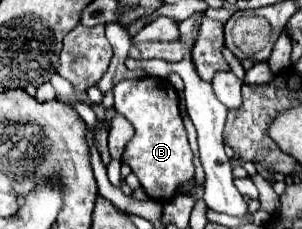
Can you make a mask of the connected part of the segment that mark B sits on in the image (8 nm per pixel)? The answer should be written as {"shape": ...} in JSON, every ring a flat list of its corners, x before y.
{"shape":[[143,76,137,80,121,80,113,88,115,110,121,112,133,126,135,136,127,144,123,160,141,180,143,190,151,200,161,204,173,200,177,188,195,176,193,152,187,142,183,118,179,114,179,96,167,78]]}

